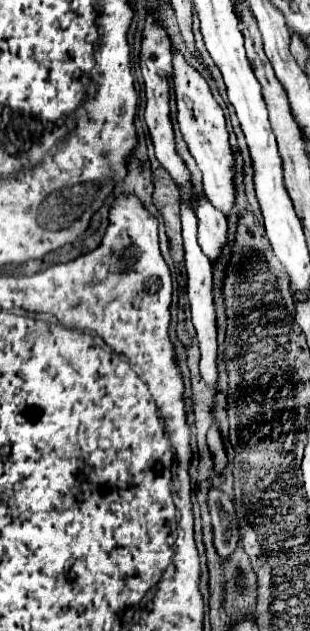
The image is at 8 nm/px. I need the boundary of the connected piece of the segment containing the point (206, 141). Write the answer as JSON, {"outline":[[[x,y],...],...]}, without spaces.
{"outline":[[[181,54],[173,56],[173,86],[177,100],[177,122],[191,156],[203,172],[205,196],[221,214],[229,216],[235,206],[235,152],[229,144],[223,110],[215,102],[205,78],[193,66],[189,66]]]}

